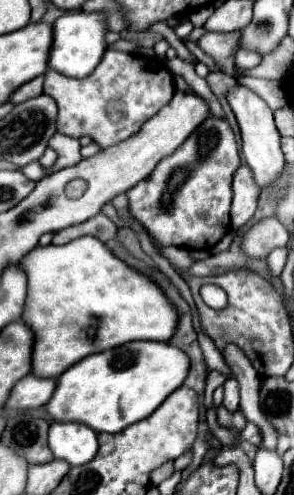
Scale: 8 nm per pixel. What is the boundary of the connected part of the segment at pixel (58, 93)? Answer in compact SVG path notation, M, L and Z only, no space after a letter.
M107 49L103 61L85 79L73 79L47 69L45 93L57 101L57 131L69 137L89 135L101 149L117 145L135 135L141 125L167 105L175 93L171 71L155 57Z

